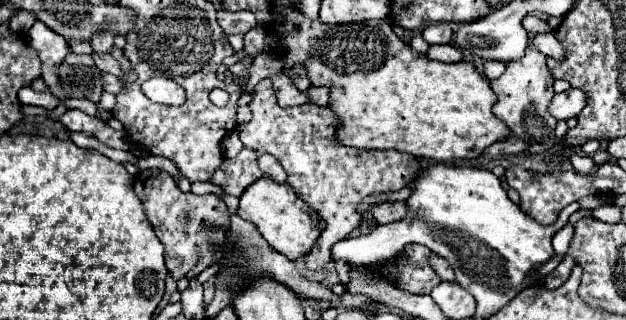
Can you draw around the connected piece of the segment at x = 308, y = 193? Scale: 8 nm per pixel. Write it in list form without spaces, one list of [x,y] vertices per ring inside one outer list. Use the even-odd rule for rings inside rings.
[[[262,79],[256,85],[250,109],[252,119],[238,127],[240,141],[258,153],[274,155],[288,171],[286,183],[308,207],[318,213],[320,219],[326,221],[326,229],[322,231],[314,249],[304,257],[304,265],[310,271],[324,269],[326,263],[330,263],[328,259],[332,245],[346,239],[352,229],[360,227],[362,215],[356,211],[358,201],[362,201],[366,195],[408,187],[420,173],[418,159],[408,153],[364,151],[342,145],[336,139],[336,129],[340,121],[330,107],[320,107],[316,103],[286,109],[280,107],[270,79]]]

